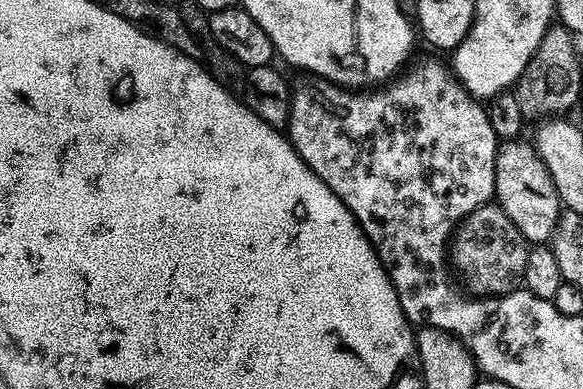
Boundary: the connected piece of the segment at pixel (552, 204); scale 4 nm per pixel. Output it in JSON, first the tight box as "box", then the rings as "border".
{"box":[495,139,562,243],"border":[[[508,139],[497,148],[496,151],[496,196],[495,200],[500,206],[500,210],[508,216],[518,227],[518,231],[529,243],[544,243],[552,236],[552,231],[556,226],[556,220],[560,217],[562,206],[560,196],[552,182],[552,176],[540,154],[536,152],[535,144],[524,142],[524,139]]]}

